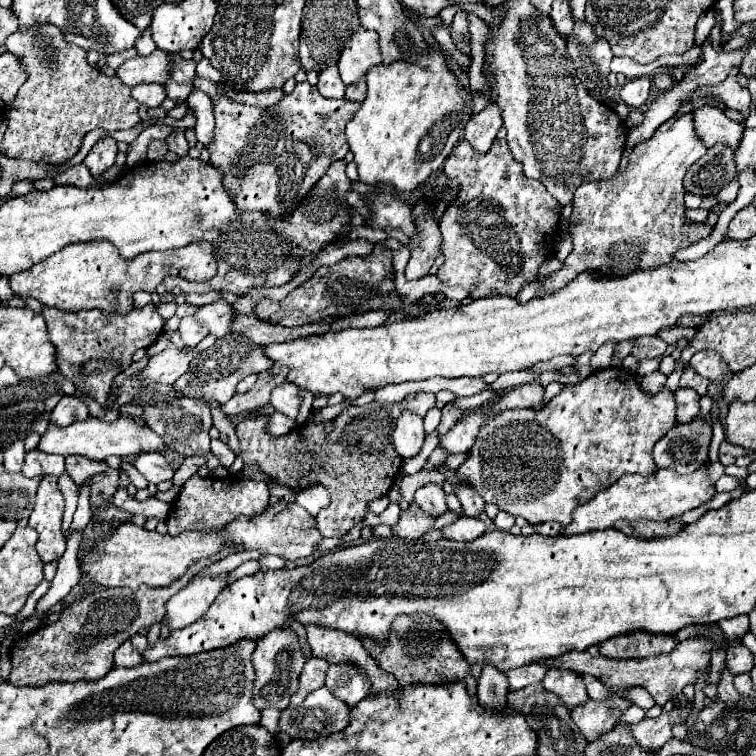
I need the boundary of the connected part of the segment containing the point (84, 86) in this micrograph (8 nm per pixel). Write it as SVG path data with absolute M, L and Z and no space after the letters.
M42 23L42 27L30 27L30 31L8 35L6 47L22 59L22 71L28 75L14 101L4 107L8 129L2 145L8 157L58 165L78 153L88 131L96 127L106 131L130 129L140 123L136 111L138 103L132 103L132 111L128 113L130 87L118 77L108 77L90 67L86 51L66 43L66 35L62 35L52 23Z

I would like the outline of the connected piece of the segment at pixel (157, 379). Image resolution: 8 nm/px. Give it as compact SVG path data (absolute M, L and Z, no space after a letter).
M172 343L158 355L150 357L148 365L144 367L144 371L140 371L136 375L136 379L144 381L150 379L154 383L164 383L164 385L172 385L174 379L178 379L180 375L184 375L190 367L190 361L196 357L196 351L186 351L186 349L176 349Z

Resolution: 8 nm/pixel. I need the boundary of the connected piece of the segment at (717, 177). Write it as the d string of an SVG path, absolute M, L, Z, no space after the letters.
M714 145L706 151L698 163L694 163L686 177L684 189L696 195L710 195L726 187L734 179L734 149L726 145Z

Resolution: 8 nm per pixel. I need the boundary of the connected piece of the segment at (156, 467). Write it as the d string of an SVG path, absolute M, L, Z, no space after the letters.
M142 453L136 457L134 467L150 481L150 483L160 483L160 481L170 481L174 475L172 465L166 461L162 453Z

